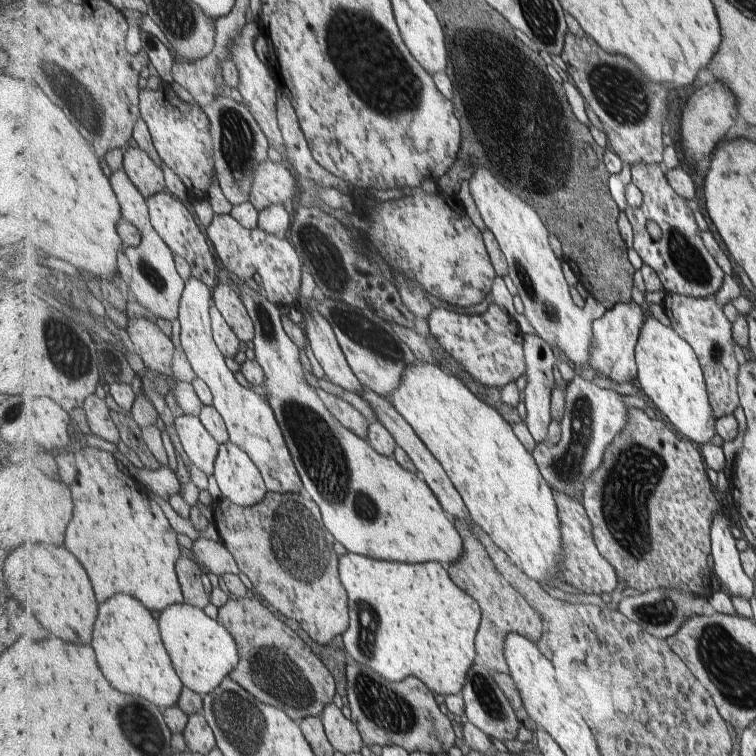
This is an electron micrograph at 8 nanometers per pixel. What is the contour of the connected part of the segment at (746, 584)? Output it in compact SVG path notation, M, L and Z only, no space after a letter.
M725 505L718 515L714 516L712 527L712 557L714 572L718 579L723 581L732 592L731 596L751 598L754 595L754 579L743 568L740 557L741 550L738 540L731 532L733 520Z

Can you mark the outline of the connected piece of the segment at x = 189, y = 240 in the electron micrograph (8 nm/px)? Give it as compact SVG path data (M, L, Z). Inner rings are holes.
M165 191L149 197L147 204L150 208L151 222L154 224L157 232L163 237L163 240L166 240L174 254L183 256L191 264L195 277L200 278L209 288L214 289L219 283L215 254L213 254L211 246L209 246L208 236L205 236L203 234L204 230L199 228L199 224L197 224L195 216L191 214L191 210L181 200L177 200L175 196L165 194Z

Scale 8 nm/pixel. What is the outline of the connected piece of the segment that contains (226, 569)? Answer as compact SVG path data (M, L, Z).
M201 537L193 542L191 548L194 561L205 566L208 572L219 578L226 574L241 574L235 557L221 540Z

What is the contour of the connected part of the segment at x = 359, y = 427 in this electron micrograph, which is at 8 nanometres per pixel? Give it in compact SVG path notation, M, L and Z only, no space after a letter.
M317 388L319 396L327 405L327 408L332 412L336 419L339 419L347 428L350 428L357 436L363 437L365 440L369 438L370 424L369 420L349 402L325 392L325 390Z

